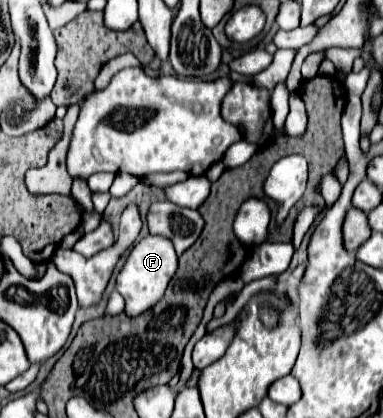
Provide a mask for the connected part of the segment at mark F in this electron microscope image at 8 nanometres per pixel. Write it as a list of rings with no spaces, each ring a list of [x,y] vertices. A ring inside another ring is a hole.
[[[160,235],[142,237],[130,251],[124,269],[116,279],[116,291],[126,299],[126,309],[124,309],[126,315],[136,317],[146,309],[150,309],[152,305],[156,305],[162,299],[176,269],[178,269],[178,255],[174,251],[174,245],[170,245],[166,237]]]

